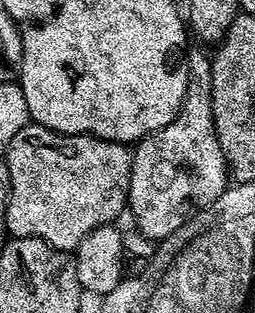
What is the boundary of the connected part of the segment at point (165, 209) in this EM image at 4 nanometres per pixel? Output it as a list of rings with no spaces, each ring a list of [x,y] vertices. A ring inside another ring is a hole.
[[[190,49],[187,54],[189,79],[185,102],[179,108],[175,120],[154,134],[149,134],[136,143],[132,151],[131,184],[129,185],[128,213],[133,213],[135,229],[144,237],[160,240],[171,236],[175,228],[194,217],[196,210],[204,206],[212,207],[219,200],[221,193],[230,185],[231,175],[229,165],[225,163],[225,153],[219,144],[219,136],[215,132],[215,116],[213,115],[213,101],[211,100],[211,76],[213,64],[210,55],[201,50]]]

